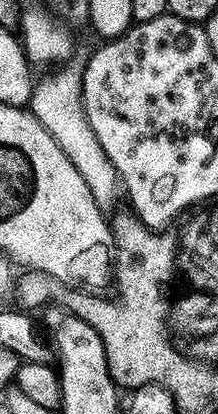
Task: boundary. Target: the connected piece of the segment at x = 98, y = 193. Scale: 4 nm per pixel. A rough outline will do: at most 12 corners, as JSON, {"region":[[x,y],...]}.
{"region":[[96,46],[34,85],[28,109],[73,162],[100,209],[121,188],[91,131],[82,72]]}

